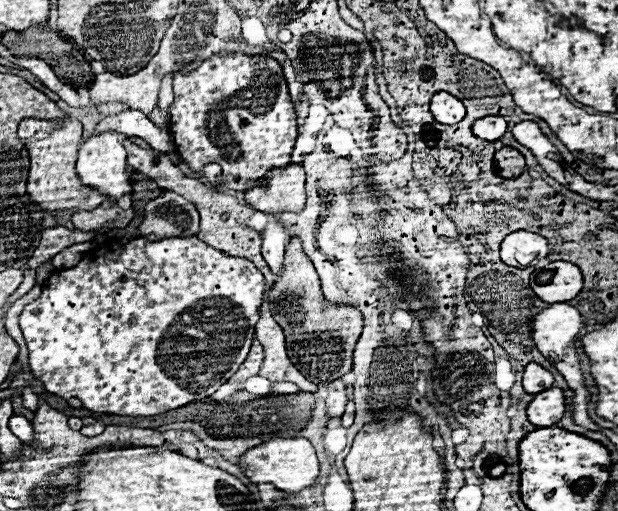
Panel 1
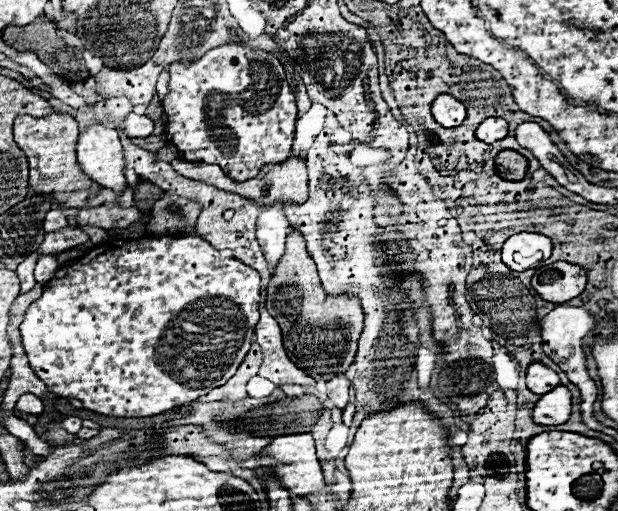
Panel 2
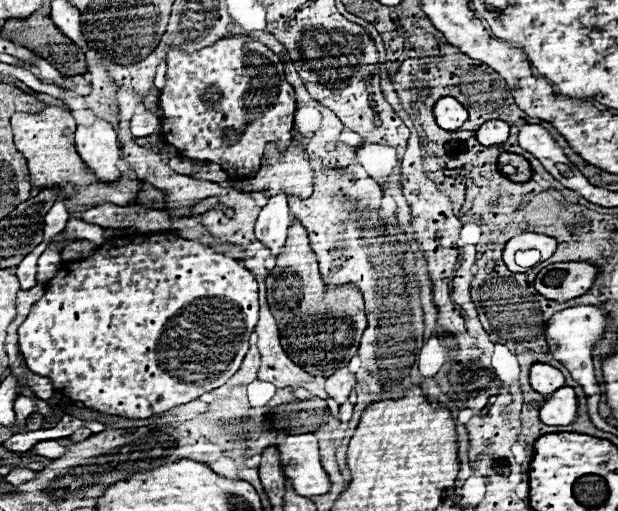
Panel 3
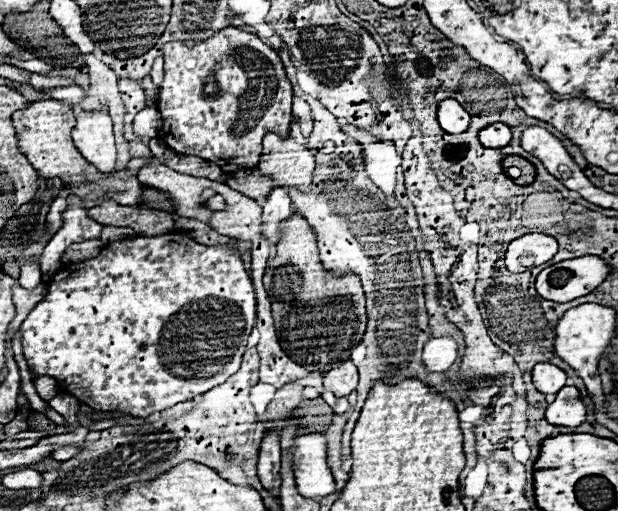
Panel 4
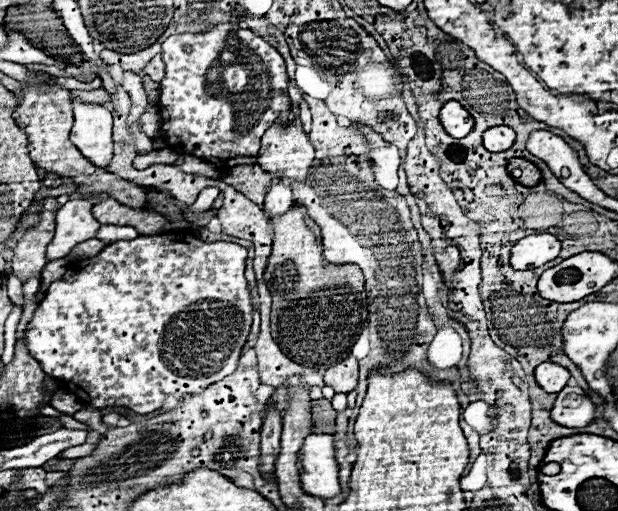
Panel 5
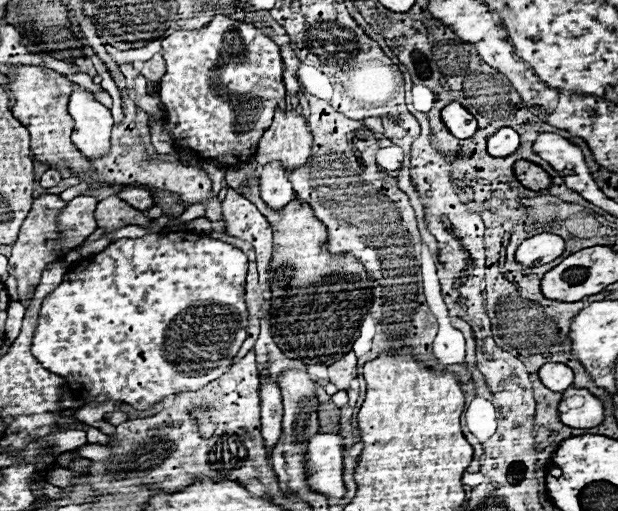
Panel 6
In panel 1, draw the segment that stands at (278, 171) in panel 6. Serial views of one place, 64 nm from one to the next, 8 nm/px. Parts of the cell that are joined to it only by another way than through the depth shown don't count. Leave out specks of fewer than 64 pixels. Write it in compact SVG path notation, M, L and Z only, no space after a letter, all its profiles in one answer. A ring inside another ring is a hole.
M266 214L266 216L268 216L268 224L262 230L262 256L268 262L270 270L278 274L282 268L282 256L288 242L288 234L286 228L278 222L276 214Z

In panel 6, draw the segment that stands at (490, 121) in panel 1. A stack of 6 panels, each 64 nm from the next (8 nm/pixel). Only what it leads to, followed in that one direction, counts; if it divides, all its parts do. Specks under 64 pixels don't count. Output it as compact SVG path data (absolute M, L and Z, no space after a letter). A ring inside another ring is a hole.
M512 128L498 130L488 140L488 152L490 152L490 156L502 156L502 158L506 158L506 156L514 154L518 150L518 146L520 146L518 138L520 138L518 132L514 132Z

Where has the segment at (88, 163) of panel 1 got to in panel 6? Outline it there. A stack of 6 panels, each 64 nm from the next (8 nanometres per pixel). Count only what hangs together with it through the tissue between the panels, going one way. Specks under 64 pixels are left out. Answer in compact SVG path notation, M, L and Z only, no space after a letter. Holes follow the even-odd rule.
M76 88L70 94L68 112L74 118L76 126L72 132L74 146L86 158L98 158L110 150L110 130L112 116L106 106L94 100L92 92Z

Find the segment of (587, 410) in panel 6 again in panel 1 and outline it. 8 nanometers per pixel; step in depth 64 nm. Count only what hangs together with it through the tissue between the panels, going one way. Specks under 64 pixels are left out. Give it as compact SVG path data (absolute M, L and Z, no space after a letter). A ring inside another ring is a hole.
M548 388L544 392L538 392L534 400L528 404L526 412L528 412L528 420L534 426L546 428L558 424L566 412L564 392L560 388Z

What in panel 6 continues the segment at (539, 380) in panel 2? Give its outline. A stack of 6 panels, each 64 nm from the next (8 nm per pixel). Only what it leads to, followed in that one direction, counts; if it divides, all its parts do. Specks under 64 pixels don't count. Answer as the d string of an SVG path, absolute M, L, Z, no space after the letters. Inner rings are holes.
M548 362L538 370L538 376L546 388L552 392L564 392L574 382L574 372L570 366L560 362Z

